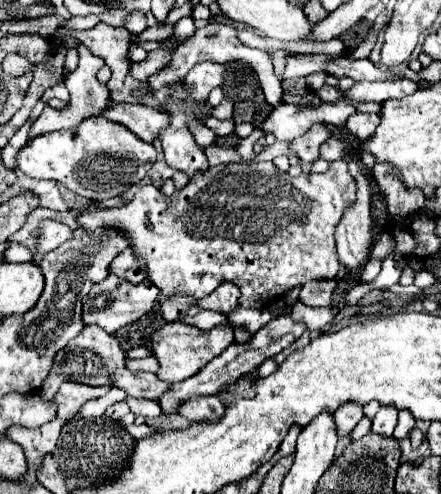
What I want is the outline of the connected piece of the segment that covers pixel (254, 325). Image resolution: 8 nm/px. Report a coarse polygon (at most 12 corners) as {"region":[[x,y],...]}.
{"region":[[237,308],[227,320],[249,332],[259,332],[271,312]]}

